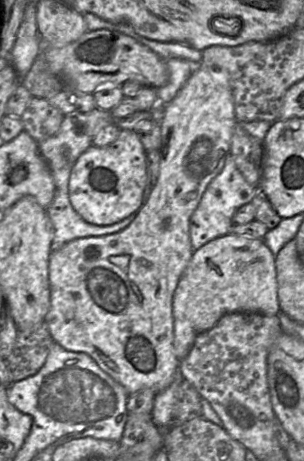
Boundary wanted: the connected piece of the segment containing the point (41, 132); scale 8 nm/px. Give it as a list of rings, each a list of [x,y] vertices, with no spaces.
[[[32,97],[20,119],[24,131],[37,142],[43,142],[57,134],[64,114],[47,99]]]

